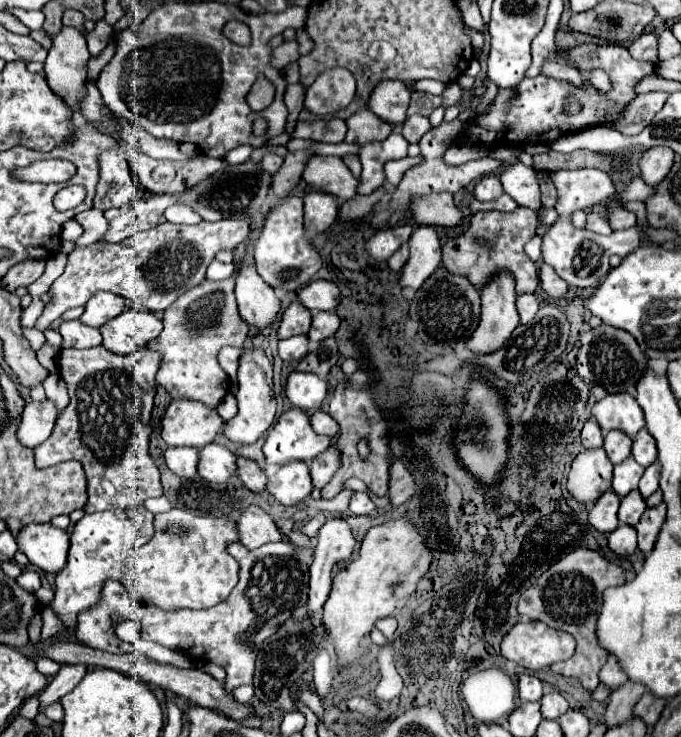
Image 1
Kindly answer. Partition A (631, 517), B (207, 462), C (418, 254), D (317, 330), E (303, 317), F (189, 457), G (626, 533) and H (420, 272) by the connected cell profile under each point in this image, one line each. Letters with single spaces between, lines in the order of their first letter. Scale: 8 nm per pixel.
A
B
C H
D
E
F
G

